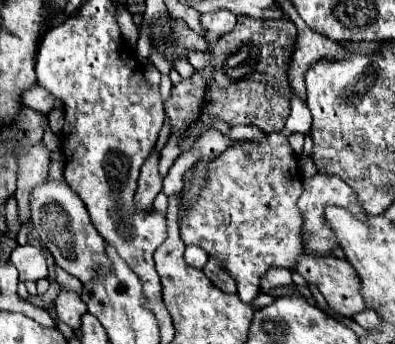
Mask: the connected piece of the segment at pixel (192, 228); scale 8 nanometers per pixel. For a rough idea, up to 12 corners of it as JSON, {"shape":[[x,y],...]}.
{"shape":[[299,95],[281,133],[235,141],[207,167],[179,233],[251,303],[293,269],[309,133]]}

